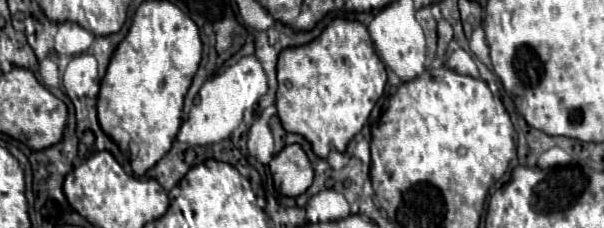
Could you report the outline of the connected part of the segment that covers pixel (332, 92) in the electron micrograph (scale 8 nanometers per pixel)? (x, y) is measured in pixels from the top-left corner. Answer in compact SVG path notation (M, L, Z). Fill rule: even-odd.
M335 18L319 38L305 46L285 48L277 60L277 114L281 118L281 126L287 132L301 134L313 148L319 158L327 158L331 150L345 152L349 140L361 132L365 126L375 102L381 98L387 72L379 56L375 54L373 42L369 38L367 28L361 22L351 22L343 18Z

